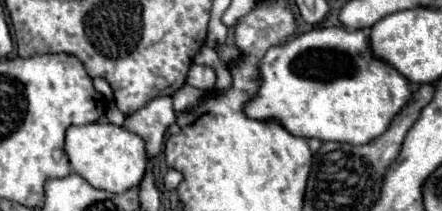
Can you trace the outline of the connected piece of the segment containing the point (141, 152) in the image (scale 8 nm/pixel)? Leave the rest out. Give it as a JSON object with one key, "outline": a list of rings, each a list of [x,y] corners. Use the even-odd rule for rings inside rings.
{"outline":[[[88,123],[80,127],[72,125],[66,131],[66,155],[74,171],[82,175],[92,187],[112,193],[124,193],[136,187],[146,169],[144,139],[112,123]]]}

